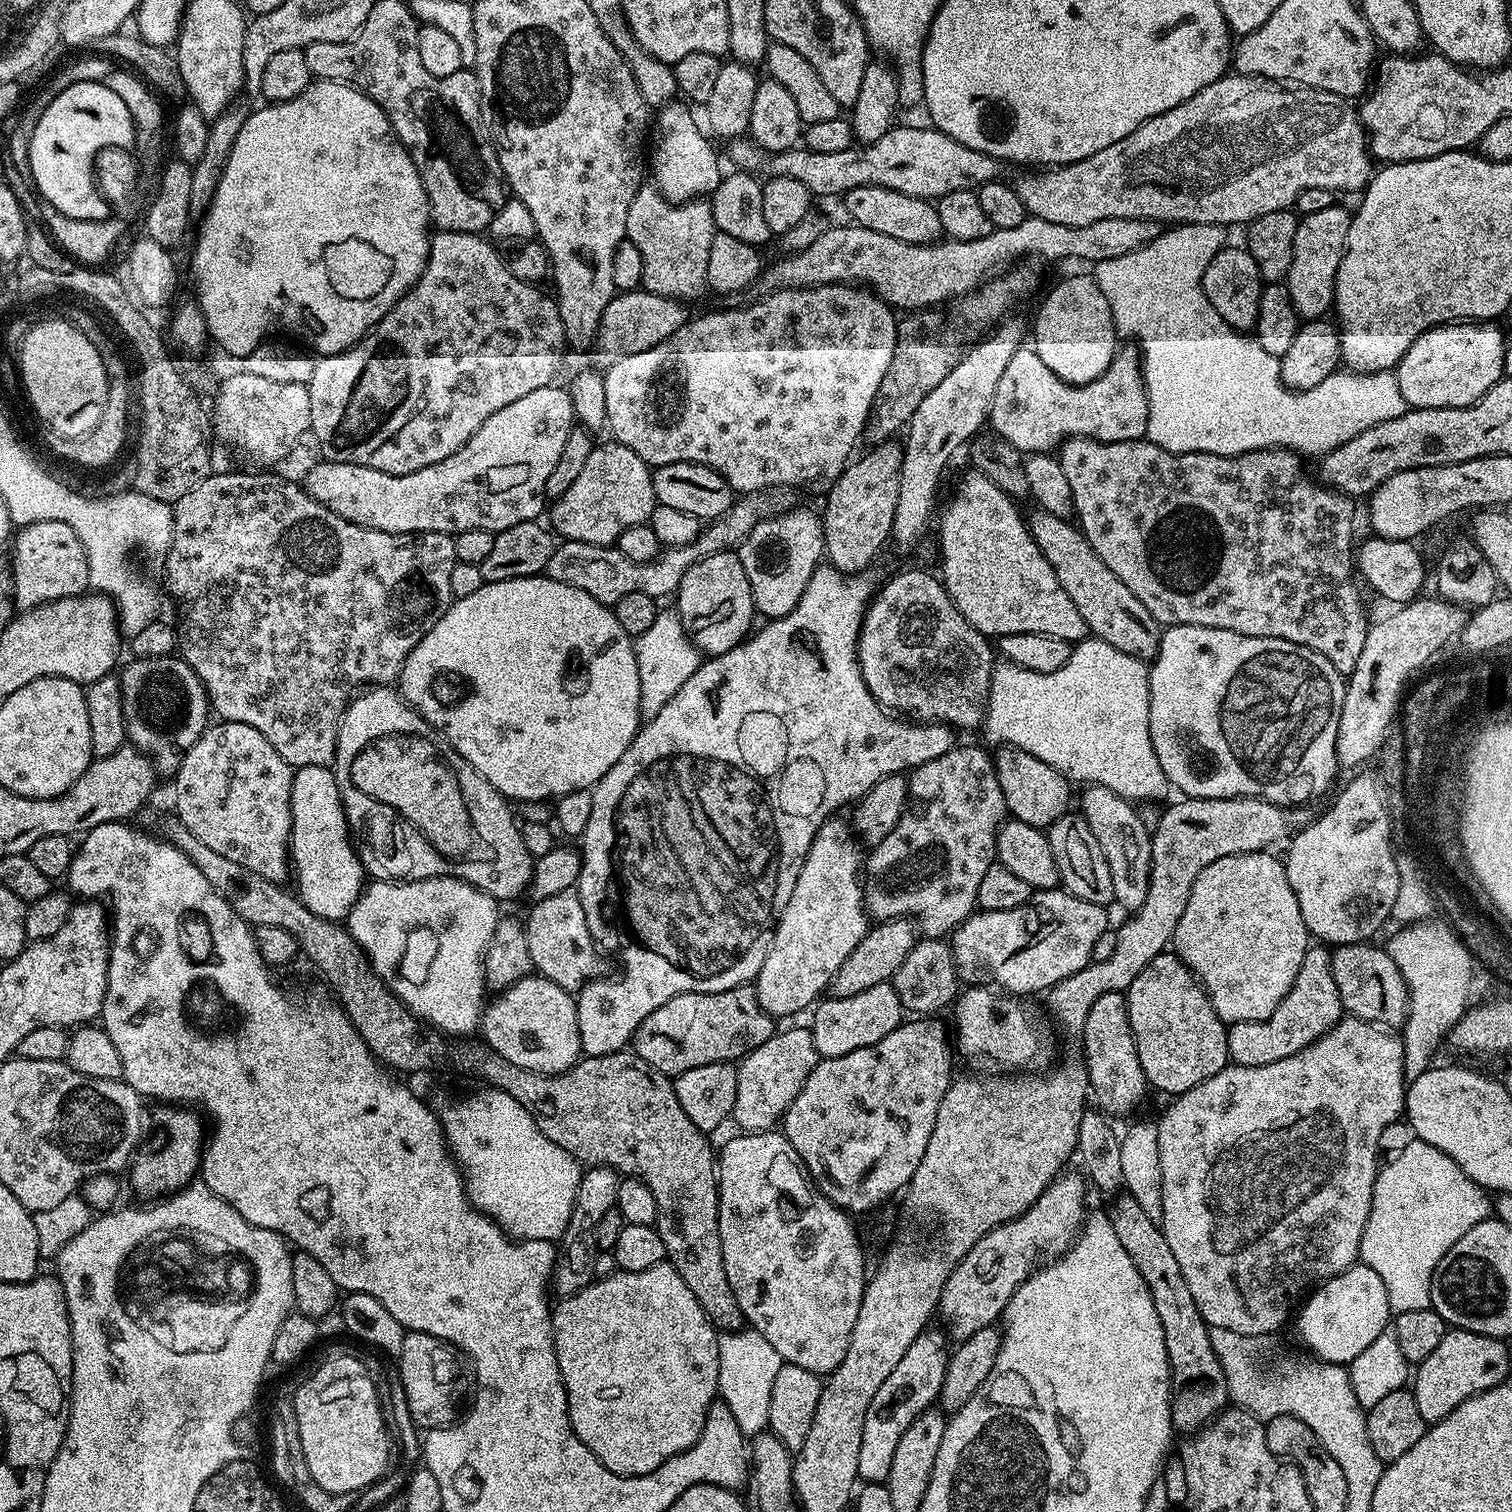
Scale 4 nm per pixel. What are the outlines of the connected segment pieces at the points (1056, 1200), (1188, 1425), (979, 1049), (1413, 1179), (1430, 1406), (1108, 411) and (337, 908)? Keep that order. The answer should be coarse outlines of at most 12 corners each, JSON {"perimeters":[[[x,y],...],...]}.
{"perimeters":[[[1057,1176],[956,1264],[939,1319],[993,1327],[1044,1258],[1076,1243],[1086,1180]],[[1132,1196],[1110,1207],[1172,1367],[1172,1427],[1230,1404],[1209,1326],[1163,1227]],[[968,986],[954,1044],[1004,1070],[1051,1058],[1052,1040],[1023,999]],[[1410,1140],[1376,1173],[1360,1260],[1393,1313],[1431,1308],[1438,1262],[1494,1212]],[[1445,1331],[1410,1380],[1425,1425],[1509,1379],[1504,1340]],[[1020,347],[991,431],[1021,454],[1147,437],[1141,353],[1067,384]],[[331,767],[292,773],[300,901],[343,921],[366,887]]]}

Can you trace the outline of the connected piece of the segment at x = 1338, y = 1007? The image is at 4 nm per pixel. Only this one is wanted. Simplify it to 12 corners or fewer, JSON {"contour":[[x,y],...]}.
{"contour":[[1309,947],[1265,1020],[1229,1027],[1228,1059],[1282,1062],[1344,1015],[1331,951]]}

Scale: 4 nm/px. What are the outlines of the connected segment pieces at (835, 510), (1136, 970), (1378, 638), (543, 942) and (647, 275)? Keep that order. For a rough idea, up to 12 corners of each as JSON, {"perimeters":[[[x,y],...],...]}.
{"perimeters":[[[903,447],[853,459],[826,493],[824,550],[864,574],[889,543]],[[1180,798],[1152,834],[1146,902],[1106,962],[1048,989],[1083,1033],[1090,1006],[1171,945],[1190,890],[1218,858],[1283,845],[1308,806]],[[1417,598],[1373,623],[1346,677],[1341,769],[1389,739],[1408,679],[1469,613]],[[575,888],[524,924],[533,969],[579,993],[604,968]],[[641,186],[627,239],[643,291],[706,292],[711,203]]]}

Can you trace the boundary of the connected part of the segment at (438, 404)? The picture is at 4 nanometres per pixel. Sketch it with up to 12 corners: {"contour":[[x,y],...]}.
{"contour":[[483,235],[316,360],[323,459],[414,474],[566,360]]}

